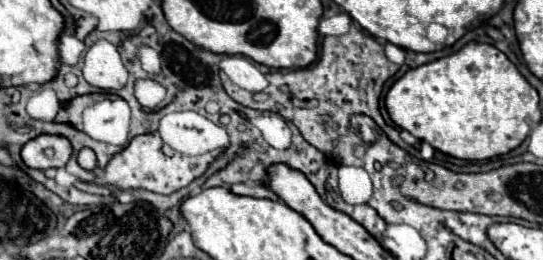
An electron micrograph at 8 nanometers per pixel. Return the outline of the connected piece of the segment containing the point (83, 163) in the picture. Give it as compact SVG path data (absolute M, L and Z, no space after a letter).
M83 148L83 150L79 152L79 156L77 156L77 162L79 162L81 168L85 168L85 170L89 170L89 172L97 168L97 158L95 158L95 152L93 152L91 148Z

